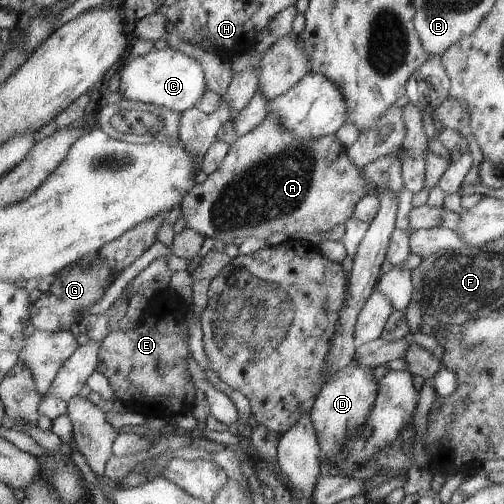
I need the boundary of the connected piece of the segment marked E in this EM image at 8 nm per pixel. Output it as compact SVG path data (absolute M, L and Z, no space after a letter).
M211 249L193 274L190 303L185 303L170 291L158 293L148 300L136 326L126 331L114 328L99 344L96 371L106 376L115 396L127 410L139 412L146 418L158 416L169 420L192 408L197 389L187 369L191 352L186 315L188 311L197 317L202 314L208 302L209 284L230 261L224 250Z

